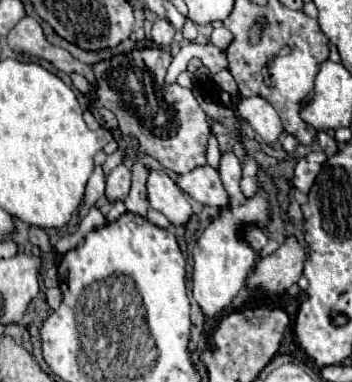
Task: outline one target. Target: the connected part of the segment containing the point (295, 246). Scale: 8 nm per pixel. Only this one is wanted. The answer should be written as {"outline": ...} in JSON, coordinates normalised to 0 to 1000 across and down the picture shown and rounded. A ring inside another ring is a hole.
{"outline":[[[827,613],[787,660],[730,686],[724,712],[702,733],[702,749],[736,749],[770,770],[804,770],[855,728],[861,686],[866,654],[849,628]]]}

